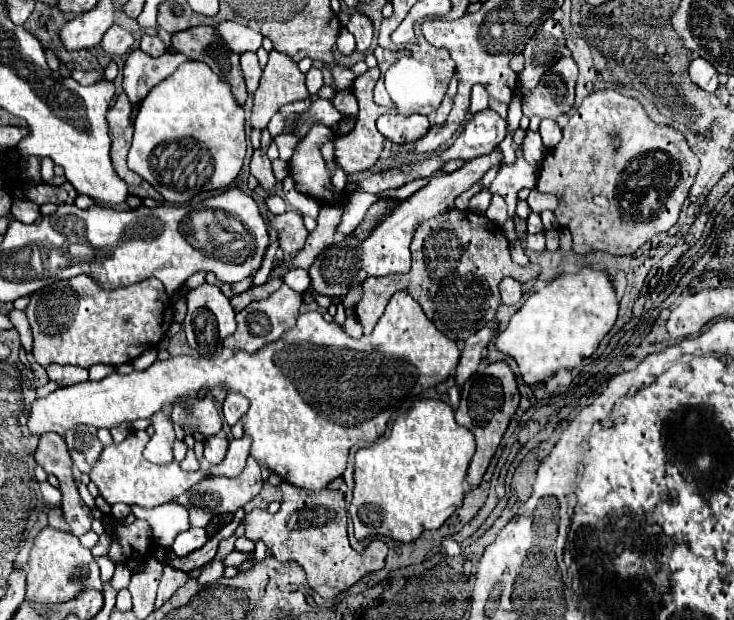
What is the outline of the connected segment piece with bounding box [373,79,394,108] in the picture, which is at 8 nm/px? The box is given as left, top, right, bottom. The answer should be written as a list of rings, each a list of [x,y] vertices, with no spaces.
[[[383,79],[378,83],[376,83],[373,91],[373,95],[374,95],[374,101],[376,102],[376,104],[382,105],[388,108],[394,107],[394,103],[390,99],[387,91],[385,91]]]

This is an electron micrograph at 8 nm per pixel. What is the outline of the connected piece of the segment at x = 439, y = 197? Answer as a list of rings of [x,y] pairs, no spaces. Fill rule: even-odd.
[[[494,148],[490,154],[484,154],[480,158],[474,158],[472,162],[466,162],[462,168],[458,168],[456,172],[448,176],[436,174],[430,178],[430,182],[424,188],[420,188],[416,194],[404,200],[380,226],[376,226],[364,242],[330,244],[328,248],[324,248],[308,270],[314,292],[326,294],[330,298],[340,298],[340,296],[346,296],[352,286],[362,284],[368,276],[406,274],[410,270],[410,242],[416,226],[436,214],[442,214],[446,208],[452,210],[456,196],[472,188],[492,166],[500,166],[500,164],[502,164],[502,152],[500,148]]]

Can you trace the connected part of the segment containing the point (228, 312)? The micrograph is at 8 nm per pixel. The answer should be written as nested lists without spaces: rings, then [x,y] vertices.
[[[204,282],[202,286],[194,288],[188,292],[186,296],[188,300],[188,314],[182,322],[184,330],[186,330],[186,338],[188,344],[198,350],[200,356],[214,356],[222,350],[222,338],[226,338],[226,334],[232,334],[236,330],[236,314],[234,308],[230,304],[230,300],[222,294],[222,290],[218,286],[212,286],[208,282]]]

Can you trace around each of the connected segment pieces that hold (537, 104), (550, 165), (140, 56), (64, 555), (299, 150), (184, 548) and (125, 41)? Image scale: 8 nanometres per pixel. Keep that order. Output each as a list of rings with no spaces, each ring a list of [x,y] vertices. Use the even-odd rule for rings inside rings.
[[[564,54],[556,64],[548,68],[540,84],[524,94],[522,112],[524,116],[552,118],[572,110],[574,106],[574,84],[578,76],[578,66],[570,54]]]
[[[618,90],[592,92],[582,100],[576,112],[562,128],[562,140],[546,154],[536,188],[540,192],[556,194],[560,204],[554,210],[560,226],[568,228],[574,238],[574,252],[586,254],[592,250],[606,250],[616,256],[632,254],[654,234],[670,230],[680,216],[682,204],[696,180],[700,160],[690,150],[684,134],[668,124],[656,124],[646,114],[644,106]],[[608,134],[620,134],[622,144],[612,148]]]
[[[132,50],[128,54],[128,60],[124,64],[124,92],[128,98],[132,98],[132,104],[138,104],[146,98],[146,94],[166,80],[186,58],[182,54],[162,54],[158,58],[138,50]]]
[[[42,528],[34,538],[30,558],[26,564],[26,600],[38,604],[60,604],[72,600],[82,588],[102,590],[102,578],[98,564],[92,560],[92,552],[84,548],[78,536],[56,528]]]
[[[314,124],[312,130],[298,142],[292,160],[288,162],[294,188],[300,194],[314,198],[320,206],[344,204],[344,194],[338,192],[328,176],[320,144],[332,138],[332,130],[324,124]]]
[[[190,528],[186,532],[180,532],[172,544],[172,550],[178,556],[188,556],[192,550],[198,550],[206,544],[208,540],[208,532],[206,528]]]
[[[112,26],[100,40],[100,46],[108,54],[126,54],[132,50],[132,44],[134,44],[132,34],[120,26]]]

